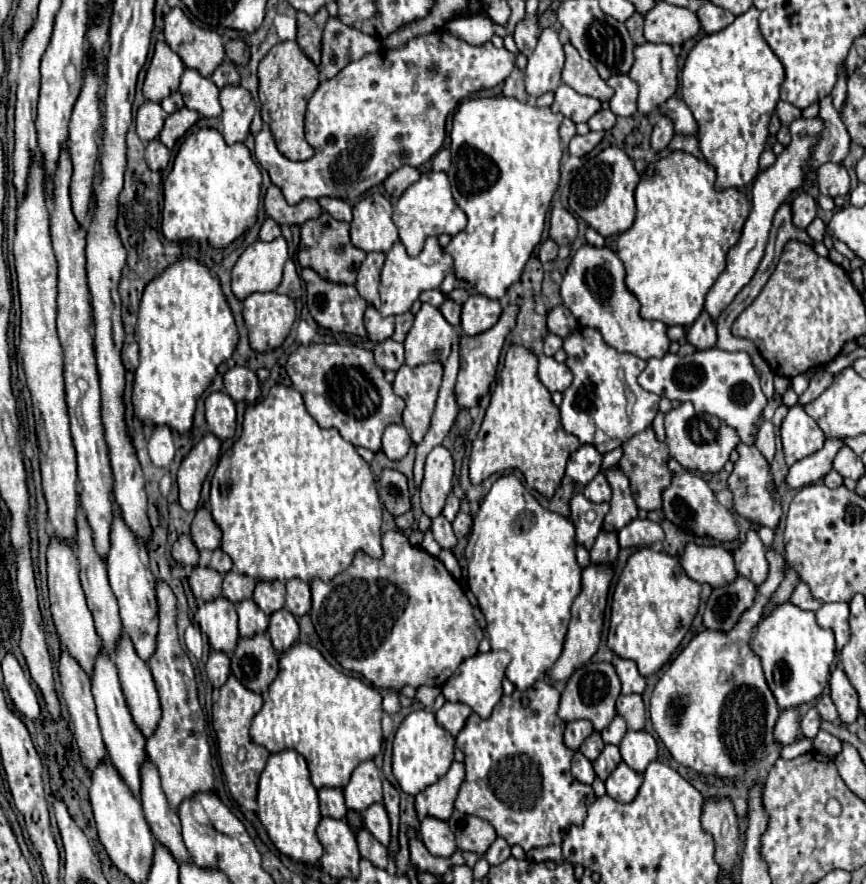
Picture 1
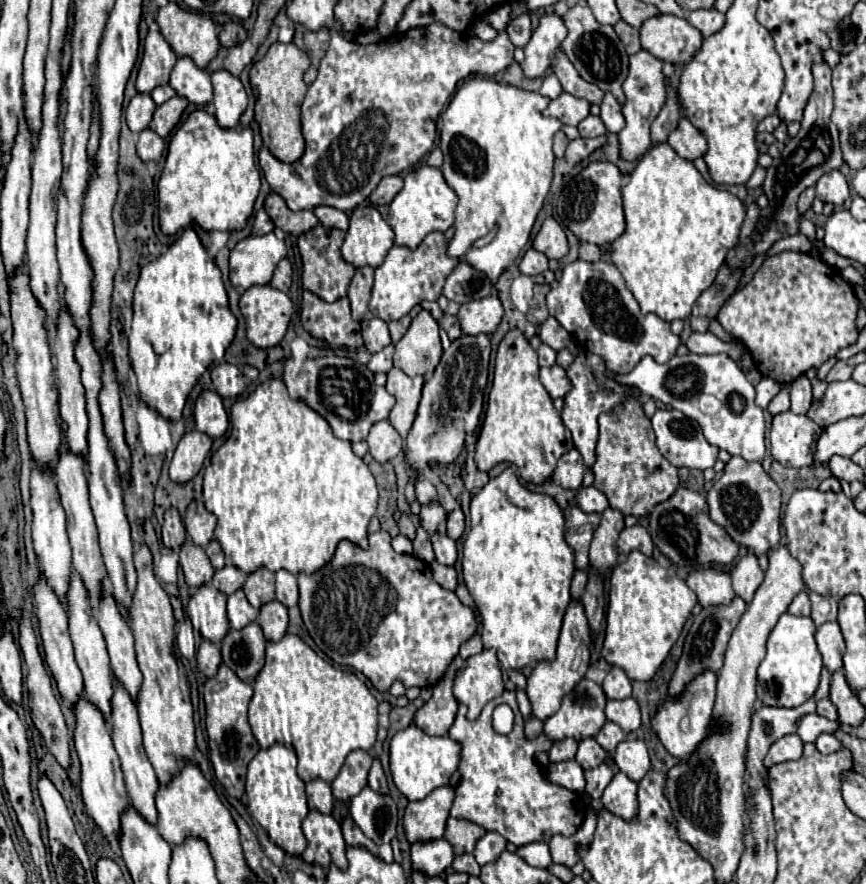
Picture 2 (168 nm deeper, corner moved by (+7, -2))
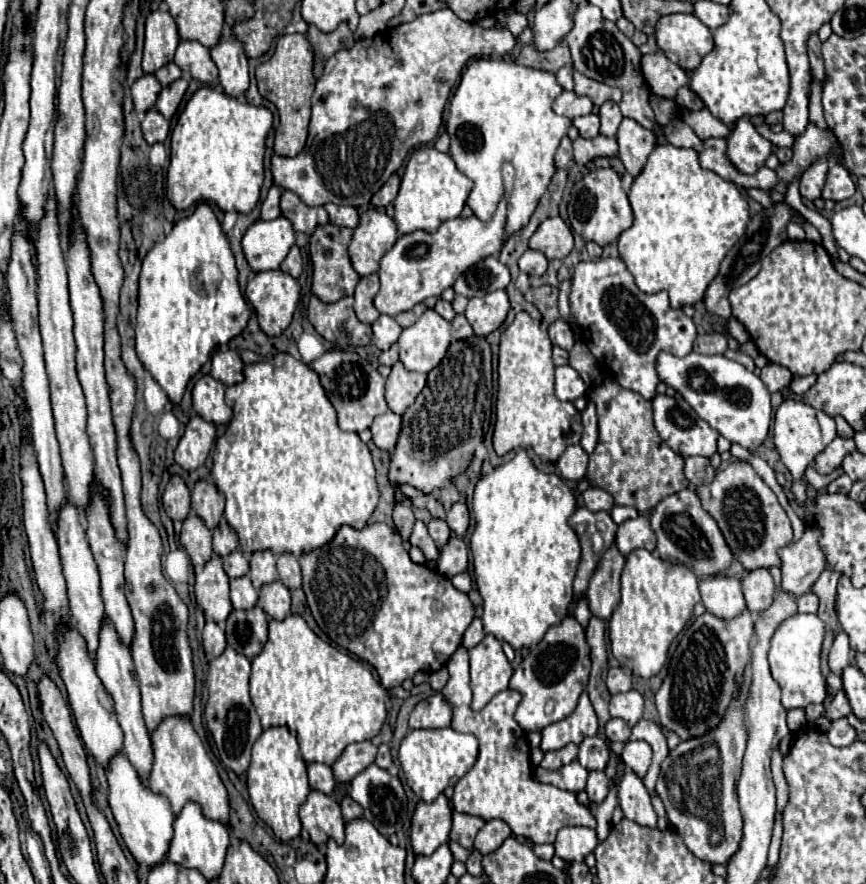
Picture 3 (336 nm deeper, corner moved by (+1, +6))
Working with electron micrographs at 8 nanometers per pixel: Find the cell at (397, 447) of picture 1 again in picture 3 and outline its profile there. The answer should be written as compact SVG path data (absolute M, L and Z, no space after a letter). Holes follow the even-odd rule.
M391 411L375 417L375 421L371 425L375 445L383 451L389 451L389 453L393 453L393 449L397 445L399 431L401 431L401 415L395 415Z

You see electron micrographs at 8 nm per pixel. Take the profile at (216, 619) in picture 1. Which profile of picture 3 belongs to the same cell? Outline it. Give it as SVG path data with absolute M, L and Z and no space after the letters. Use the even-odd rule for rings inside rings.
M213 555L197 573L195 599L205 615L209 615L221 627L225 625L225 619L233 607L229 599L229 577L223 571L223 559L219 555Z

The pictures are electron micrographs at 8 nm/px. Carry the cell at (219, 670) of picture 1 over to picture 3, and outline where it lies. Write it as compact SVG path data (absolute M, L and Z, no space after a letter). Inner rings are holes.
M207 621L205 623L203 647L205 647L207 659L219 657L223 653L223 649L225 649L225 631L215 621Z

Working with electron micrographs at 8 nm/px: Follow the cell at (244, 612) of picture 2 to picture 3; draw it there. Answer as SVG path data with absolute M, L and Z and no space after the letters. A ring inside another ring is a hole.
M247 575L231 579L231 603L235 609L251 609L257 603L257 591Z

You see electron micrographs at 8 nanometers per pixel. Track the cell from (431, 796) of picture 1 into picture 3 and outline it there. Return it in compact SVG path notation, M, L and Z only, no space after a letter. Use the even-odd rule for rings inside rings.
M445 795L437 801L419 801L413 823L411 823L411 847L415 855L431 855L439 845L449 841L451 831L451 809Z

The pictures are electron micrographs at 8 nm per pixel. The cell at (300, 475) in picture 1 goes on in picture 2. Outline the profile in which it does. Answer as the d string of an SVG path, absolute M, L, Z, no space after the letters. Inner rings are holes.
M269 379L269 381L261 383L247 399L235 401L235 405L231 407L231 433L229 433L227 441L211 455L211 463L209 463L209 467L205 469L205 475L203 475L203 497L205 497L207 511L211 511L217 517L215 539L221 543L221 549L223 549L225 557L231 559L231 563L247 575L255 573L261 567L267 567L269 571L285 569L293 575L297 575L297 573L311 575L333 559L337 543L341 539L353 541L355 545L367 549L369 547L367 527L369 527L369 521L371 521L371 517L377 509L377 487L375 487L375 479L373 479L369 467L363 463L363 459L359 459L351 451L349 441L343 441L339 437L335 437L333 429L329 427L329 423L321 415L317 415L313 409L309 409L303 401L293 401L281 379Z

